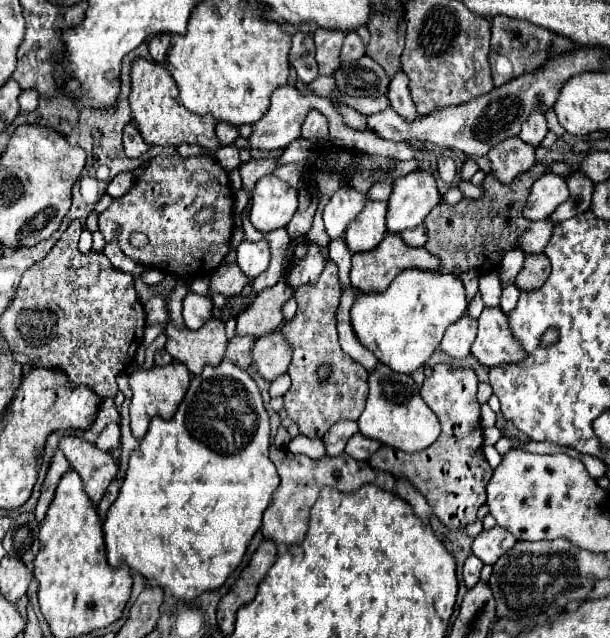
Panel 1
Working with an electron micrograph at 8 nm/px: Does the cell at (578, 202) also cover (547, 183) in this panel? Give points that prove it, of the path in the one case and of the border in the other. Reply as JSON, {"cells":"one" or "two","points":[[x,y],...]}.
{"cells":"two","points":[[550,218],[556,211],[556,208],[559,208],[560,204],[563,204],[570,197],[567,178]]}

